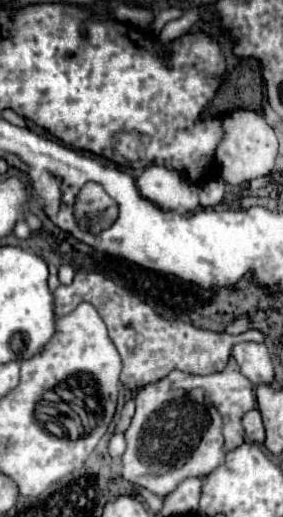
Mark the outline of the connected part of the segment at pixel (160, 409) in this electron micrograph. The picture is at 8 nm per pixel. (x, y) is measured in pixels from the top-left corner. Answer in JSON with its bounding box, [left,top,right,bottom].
[121,389,225,497]

